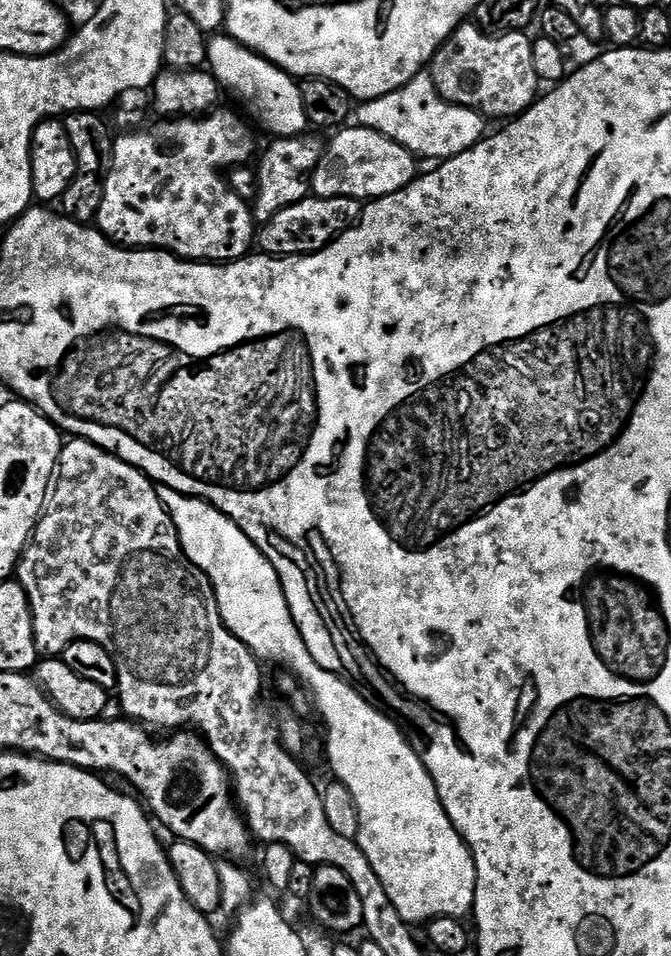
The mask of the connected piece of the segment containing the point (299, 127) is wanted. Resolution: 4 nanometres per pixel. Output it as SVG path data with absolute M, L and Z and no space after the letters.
M227 34L213 35L207 41L207 47L206 64L212 75L227 91L229 88L244 103L243 111L253 121L256 119L269 132L269 137L303 136L309 131L306 106L302 106L297 77L270 63L265 56L253 52L251 48L238 43Z

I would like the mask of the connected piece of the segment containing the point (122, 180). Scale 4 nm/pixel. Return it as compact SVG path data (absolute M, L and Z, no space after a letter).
M225 106L217 107L215 110L205 115L198 116L195 118L164 118L159 121L161 124L152 124L149 126L149 128L142 129L141 132L132 132L136 130L128 130L128 131L125 131L125 132L128 132L125 134L125 136L119 137L117 135L115 139L113 139L113 142L112 142L112 165L110 166L110 170L108 171L108 177L106 178L106 182L104 183L104 193L102 194L102 206L98 210L98 214L96 215L96 218L94 221L95 227L99 228L100 231L103 232L104 235L107 236L109 240L125 248L158 248L166 252L171 252L172 255L179 256L185 260L194 260L197 262L231 262L233 260L243 260L245 256L249 255L251 248L248 248L248 247L250 247L251 244L253 247L254 241L257 239L257 236L258 236L258 224L255 224L255 222L257 223L257 221L254 219L253 209L250 207L249 201L241 198L238 195L238 193L236 193L235 190L232 189L231 185L229 184L229 181L226 179L225 173L223 172L222 174L220 173L220 171L222 171L223 168L226 168L225 170L232 170L236 168L237 166L247 165L249 163L248 159L250 159L252 156L252 151L254 151L253 156L254 156L254 153L257 151L256 140L254 137L252 137L251 130L248 129L249 121L245 119L245 117L241 115L239 111L237 111L238 113L231 112L230 109L224 108L224 107Z

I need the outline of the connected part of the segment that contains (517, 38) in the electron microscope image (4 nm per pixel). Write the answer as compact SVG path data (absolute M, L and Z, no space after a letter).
M465 22L456 29L436 52L430 75L438 94L451 104L473 108L485 118L520 116L538 99L536 87L542 81L536 76L531 53L533 37L527 31L489 34L475 22Z

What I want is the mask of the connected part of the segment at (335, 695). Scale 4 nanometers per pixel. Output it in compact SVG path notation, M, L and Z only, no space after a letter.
M168 494L163 497L164 505L167 506L172 514L172 521L180 535L180 545L182 550L190 558L190 562L194 562L194 566L198 566L207 574L212 583L212 589L216 591L216 601L218 602L218 610L220 617L224 619L224 625L227 626L235 636L240 639L253 654L261 661L273 660L276 664L292 664L291 671L306 685L307 691L310 693L311 699L314 701L314 708L320 711L320 716L324 719L324 724L328 727L328 764L332 767L332 772L337 781L346 786L346 790L350 790L350 794L354 798L354 806L358 806L358 822L360 823L360 835L358 843L360 848L366 854L366 858L370 862L370 866L374 866L374 874L378 874L378 878L382 882L382 886L386 886L386 894L390 894L390 902L394 902L394 910L398 910L398 914L402 914L406 918L413 918L420 912L420 908L440 908L436 910L456 910L452 908L471 909L472 904L476 901L476 863L472 857L472 852L468 849L468 844L460 837L458 831L450 822L450 818L446 814L446 810L442 806L442 802L438 798L438 790L434 786L434 782L430 778L430 774L426 770L426 766L420 760L420 753L412 746L412 741L406 735L405 729L391 715L385 714L359 687L353 686L343 675L335 676L332 672L327 672L318 661L312 657L312 652L308 649L308 644L304 641L304 636L300 633L300 628L296 625L296 620L292 617L292 608L288 605L288 596L284 593L284 584L280 581L280 576L276 573L277 565L273 563L266 553L251 540L247 534L236 525L226 514L208 503L207 500L201 500L199 496L181 496L179 494Z

